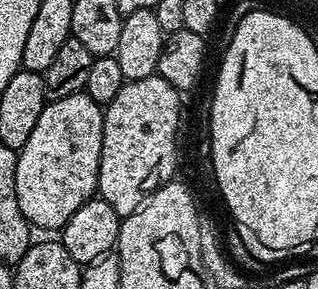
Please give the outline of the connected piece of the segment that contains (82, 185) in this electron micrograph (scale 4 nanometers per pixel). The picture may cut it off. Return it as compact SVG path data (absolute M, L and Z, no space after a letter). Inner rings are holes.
M88 94L45 101L30 140L16 155L18 208L22 208L22 216L33 227L59 231L97 193L103 127L103 109Z

